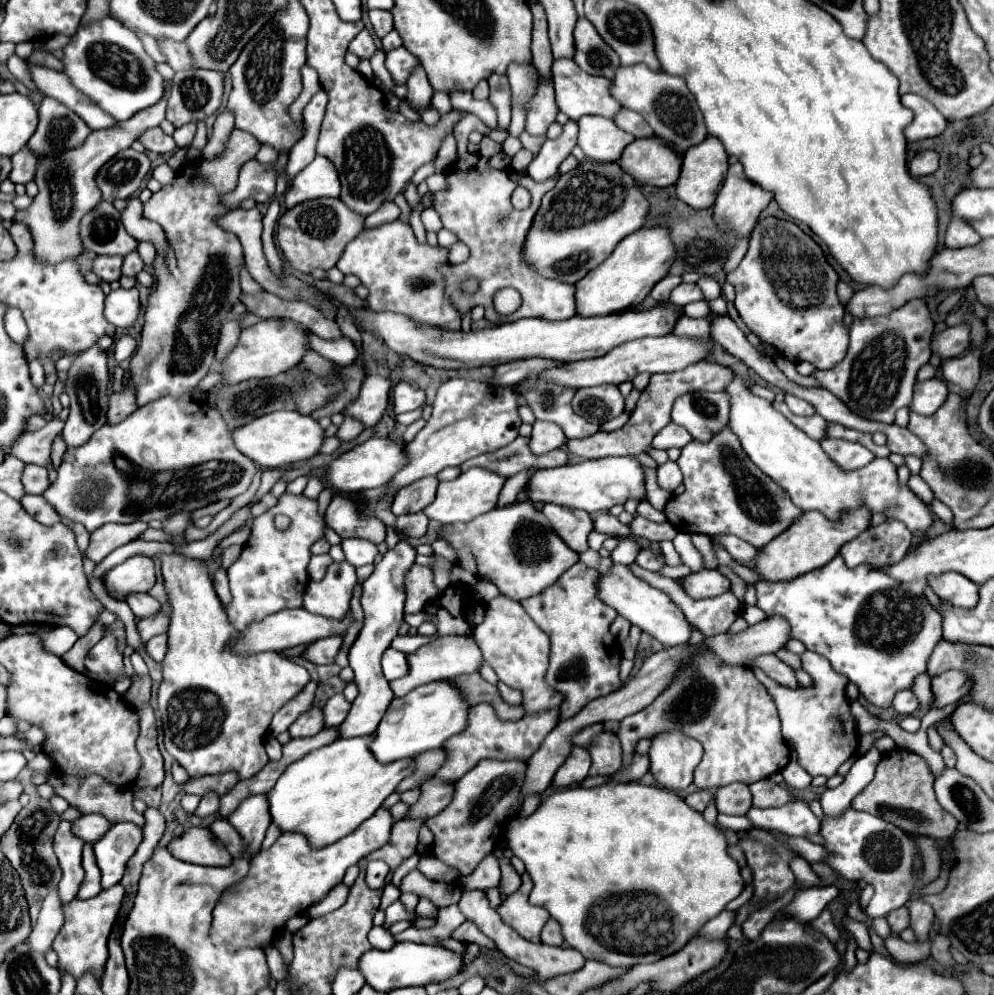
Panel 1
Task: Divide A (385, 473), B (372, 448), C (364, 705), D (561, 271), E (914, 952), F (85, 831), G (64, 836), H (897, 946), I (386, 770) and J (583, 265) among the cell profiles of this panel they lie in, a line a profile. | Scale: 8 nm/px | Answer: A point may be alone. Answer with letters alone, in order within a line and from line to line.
A B
C
D J
E H
F
G
I

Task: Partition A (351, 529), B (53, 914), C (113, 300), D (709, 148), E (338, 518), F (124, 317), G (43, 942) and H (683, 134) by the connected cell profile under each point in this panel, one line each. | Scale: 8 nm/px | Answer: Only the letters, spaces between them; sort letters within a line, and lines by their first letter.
A E
B G
C F
D
H

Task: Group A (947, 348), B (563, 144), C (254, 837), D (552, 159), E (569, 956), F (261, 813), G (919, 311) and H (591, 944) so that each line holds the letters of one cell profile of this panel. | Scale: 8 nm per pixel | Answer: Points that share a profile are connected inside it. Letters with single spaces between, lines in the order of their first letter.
A
B D
C F
E
G
H

